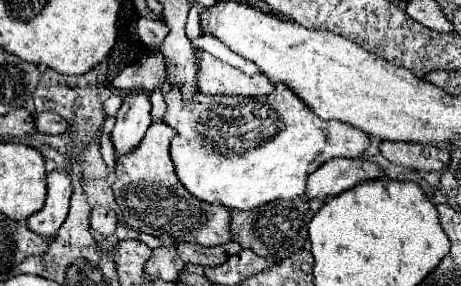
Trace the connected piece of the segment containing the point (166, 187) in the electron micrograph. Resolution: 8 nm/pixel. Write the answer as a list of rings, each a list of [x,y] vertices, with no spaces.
[[[166,123],[150,125],[146,131],[138,151],[134,155],[124,155],[116,163],[116,183],[114,197],[116,203],[132,229],[144,231],[158,239],[176,241],[192,241],[202,247],[216,247],[232,241],[230,227],[230,211],[216,203],[204,203],[198,197],[190,195],[186,187],[180,183],[174,161],[170,157],[170,141],[174,131]]]

